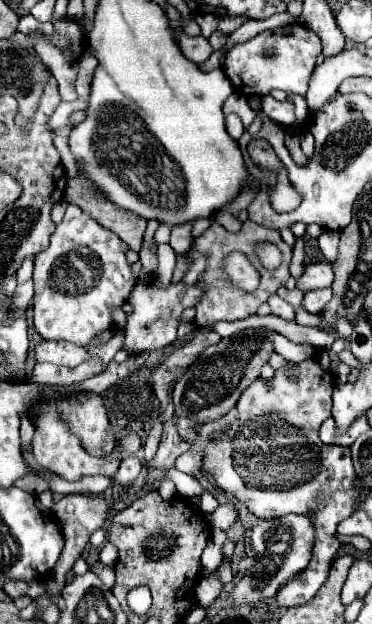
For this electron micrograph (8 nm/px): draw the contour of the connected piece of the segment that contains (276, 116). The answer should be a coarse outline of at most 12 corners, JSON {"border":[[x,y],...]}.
{"border":[[263,98],[263,112],[279,124],[295,124],[291,102]]}

